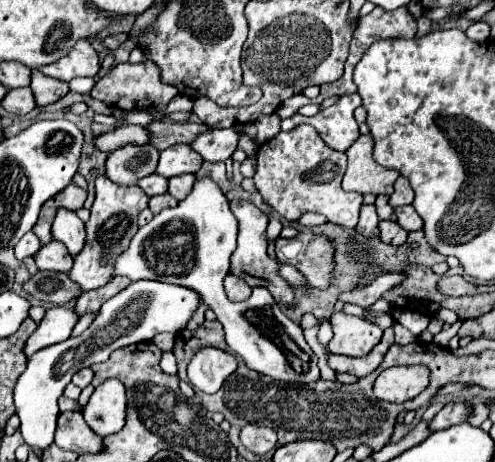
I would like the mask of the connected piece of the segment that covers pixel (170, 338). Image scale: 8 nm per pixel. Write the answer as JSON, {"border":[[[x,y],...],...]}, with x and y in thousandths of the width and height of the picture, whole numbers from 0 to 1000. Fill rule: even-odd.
{"border":[[[347,721],[311,725],[311,729],[307,729],[307,742],[311,742],[315,751],[323,751],[327,760],[343,760],[343,755],[347,755],[347,742],[352,742],[352,725],[347,725]]]}

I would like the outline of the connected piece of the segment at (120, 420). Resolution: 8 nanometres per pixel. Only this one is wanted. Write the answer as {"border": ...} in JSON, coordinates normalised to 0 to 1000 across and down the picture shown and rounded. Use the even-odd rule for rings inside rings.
{"border":[[[214,820],[190,842],[166,894],[178,924],[186,924],[186,933],[194,933],[202,946],[214,946],[251,924],[255,881],[259,859],[251,829],[242,820]]]}

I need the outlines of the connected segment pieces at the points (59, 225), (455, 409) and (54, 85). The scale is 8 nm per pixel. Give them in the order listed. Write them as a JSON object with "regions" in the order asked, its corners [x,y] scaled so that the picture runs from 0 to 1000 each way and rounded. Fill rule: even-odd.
{"regions":[[[[121,452],[109,474],[105,509],[113,522],[125,522],[133,530],[141,552],[158,552],[166,543],[170,517],[174,517],[170,483],[158,474],[154,461],[129,457],[129,452]]],[[[905,872],[869,916],[869,929],[873,933],[885,933],[885,929],[905,929],[921,916],[937,916],[941,903],[949,894],[949,877],[945,872]]],[[[65,154],[65,180],[61,180],[61,188],[69,197],[69,210],[73,210],[77,232],[113,223],[117,214],[125,214],[141,197],[137,193],[137,180],[129,180],[121,171],[93,167],[81,154]]]]}

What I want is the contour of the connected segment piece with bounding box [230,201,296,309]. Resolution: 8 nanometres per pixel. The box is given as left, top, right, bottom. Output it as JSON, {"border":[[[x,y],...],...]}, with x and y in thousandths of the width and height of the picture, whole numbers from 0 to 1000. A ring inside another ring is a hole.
{"border":[[[465,435],[465,448],[469,448],[469,461],[473,470],[481,474],[485,483],[485,504],[481,504],[481,539],[473,543],[465,558],[465,591],[489,600],[505,621],[537,621],[554,652],[562,660],[574,660],[578,669],[590,669],[598,660],[598,647],[594,647],[594,630],[586,626],[582,608],[570,604],[562,595],[562,578],[566,578],[566,565],[562,561],[549,561],[541,556],[537,548],[537,535],[541,535],[541,522],[537,522],[537,491],[541,491],[541,465],[529,461],[517,444],[509,444],[505,435]]]}

